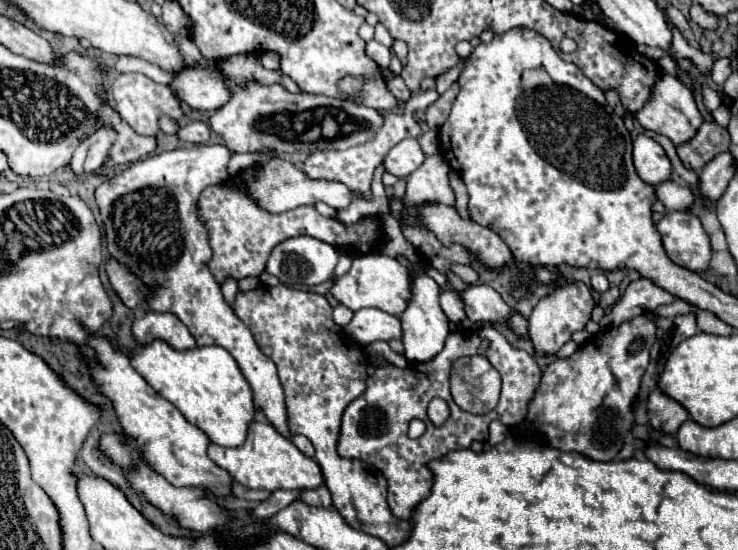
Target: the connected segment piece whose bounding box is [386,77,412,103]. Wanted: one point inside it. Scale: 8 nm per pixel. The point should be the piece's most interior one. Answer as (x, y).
(397, 88)

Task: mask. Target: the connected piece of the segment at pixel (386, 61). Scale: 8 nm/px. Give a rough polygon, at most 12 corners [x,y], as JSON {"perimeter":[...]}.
{"perimeter":[[378,41],[366,45],[368,57],[380,67],[390,65],[390,49]]}

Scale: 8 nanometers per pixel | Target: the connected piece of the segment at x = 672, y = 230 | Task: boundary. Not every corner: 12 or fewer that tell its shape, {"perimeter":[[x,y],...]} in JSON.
{"perimeter":[[692,211],[656,225],[668,257],[702,273],[710,241]]}

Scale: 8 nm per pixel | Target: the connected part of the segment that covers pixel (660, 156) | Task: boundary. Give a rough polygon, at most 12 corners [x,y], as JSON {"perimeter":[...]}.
{"perimeter":[[634,139],[634,167],[642,181],[660,185],[672,163],[658,141]]}

